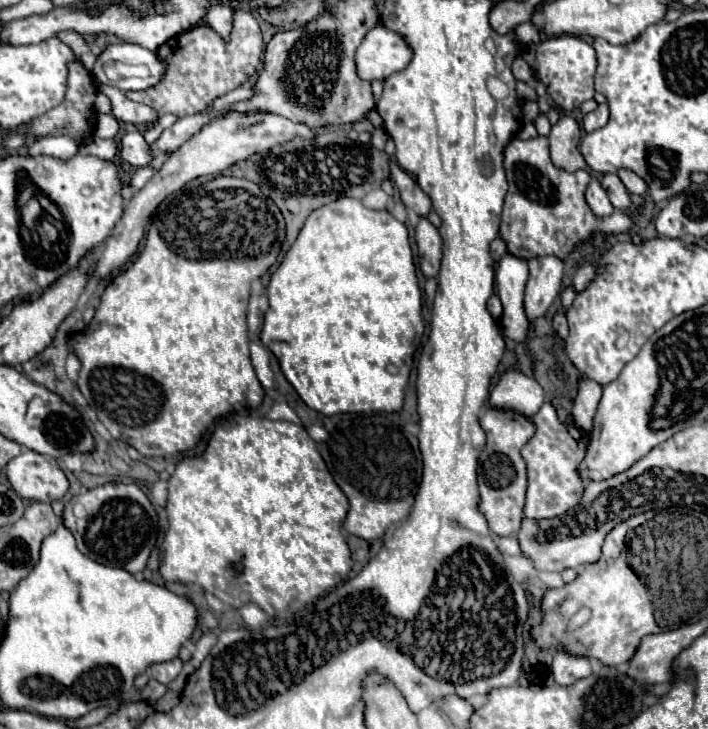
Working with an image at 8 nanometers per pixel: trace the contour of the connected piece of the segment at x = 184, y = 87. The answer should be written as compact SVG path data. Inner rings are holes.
M241 8L235 12L235 24L229 44L225 44L223 38L217 36L211 28L201 26L165 42L159 48L159 56L167 64L165 78L155 88L143 92L127 92L127 98L147 104L159 114L173 114L177 118L183 118L207 110L213 100L247 84L249 78L261 68L263 38L253 14Z

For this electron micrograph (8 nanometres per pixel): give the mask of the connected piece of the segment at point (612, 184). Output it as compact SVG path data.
M605 174L603 180L601 180L601 184L607 190L609 200L611 200L611 204L615 208L619 208L619 210L629 210L631 208L631 194L623 186L623 182L619 180L617 174Z

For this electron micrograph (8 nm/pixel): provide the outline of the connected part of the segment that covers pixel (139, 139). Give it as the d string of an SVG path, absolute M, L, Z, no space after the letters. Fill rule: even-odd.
M127 132L123 138L121 138L121 158L125 162L129 162L131 166L135 168L141 168L141 166L149 166L155 158L155 152L151 150L151 146L145 142L143 134L141 132Z

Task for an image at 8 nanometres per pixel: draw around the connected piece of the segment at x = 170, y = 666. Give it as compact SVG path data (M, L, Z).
M173 658L169 662L161 662L161 664L153 664L151 666L151 676L161 682L161 684L169 684L177 678L177 674L181 672L183 662L179 658Z

